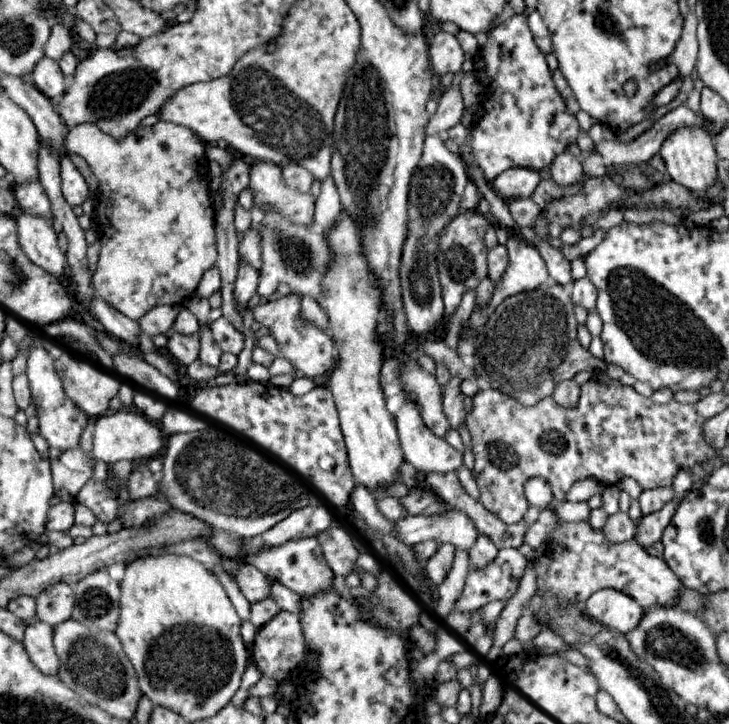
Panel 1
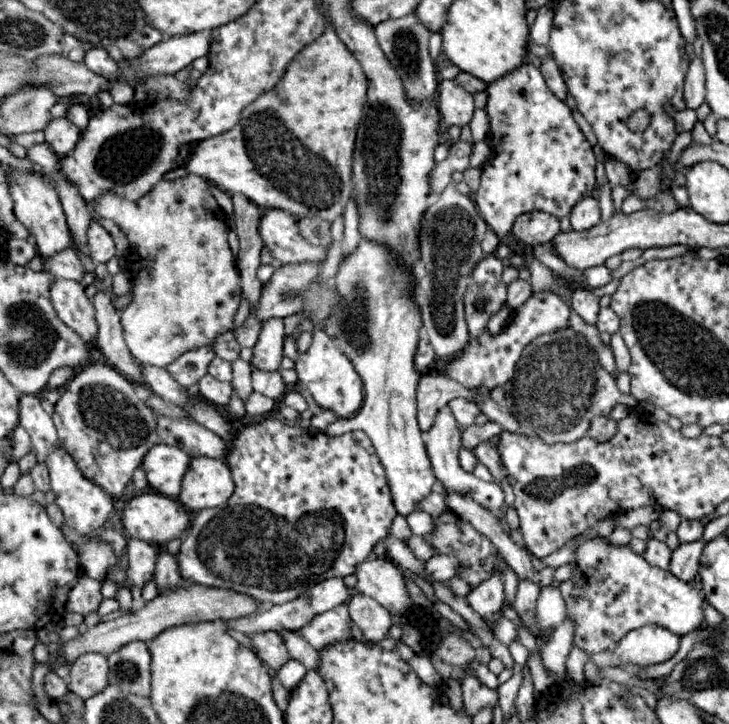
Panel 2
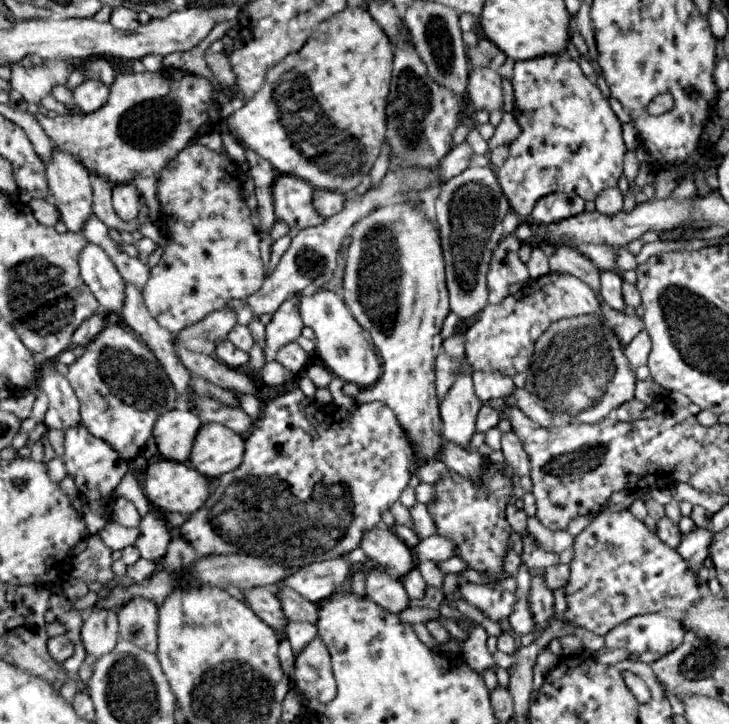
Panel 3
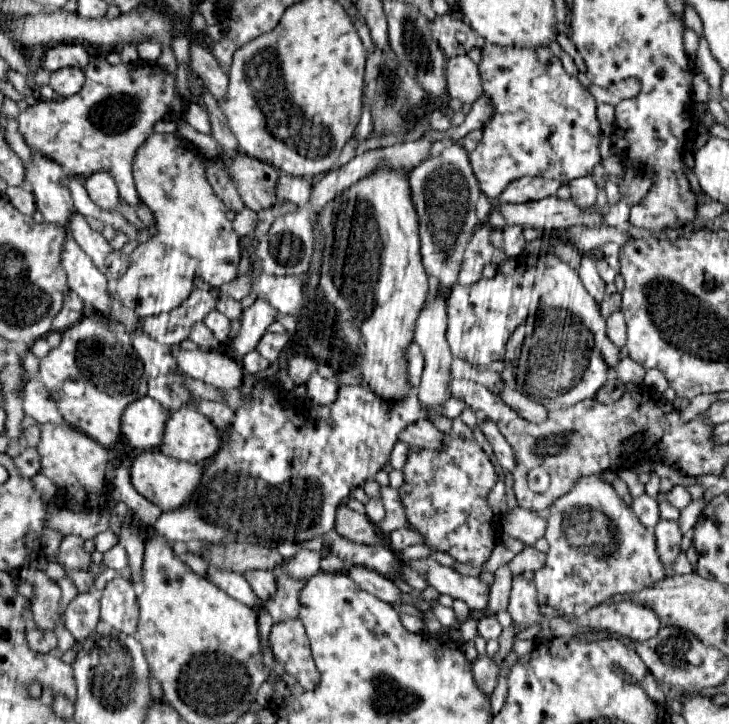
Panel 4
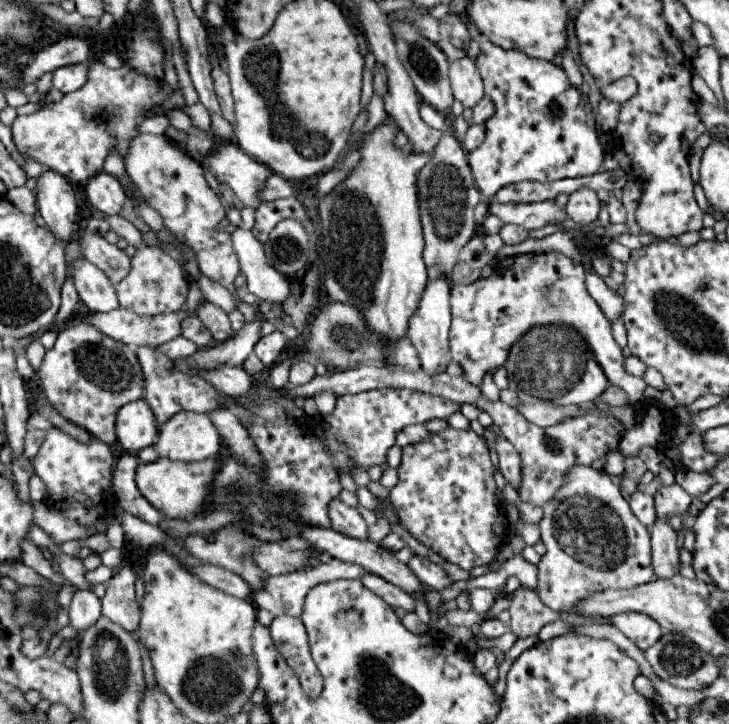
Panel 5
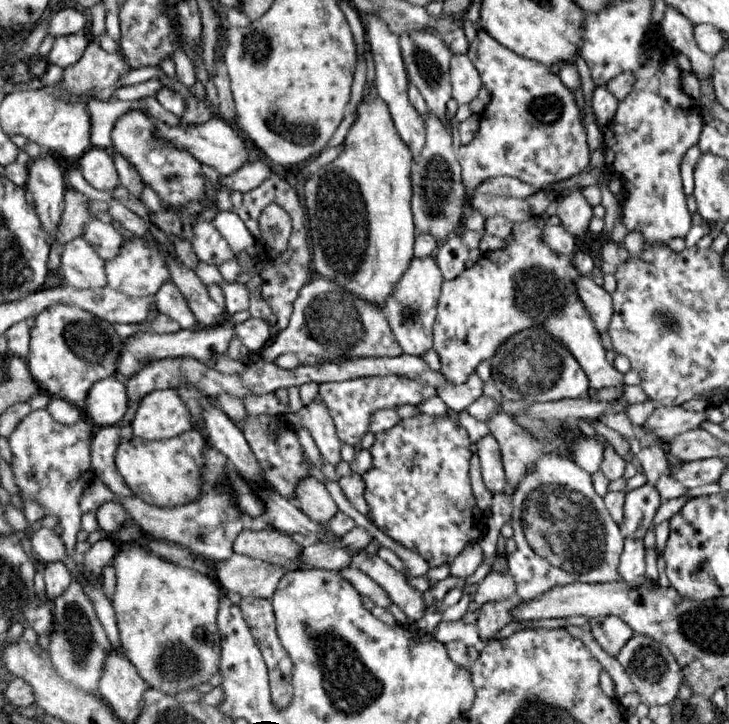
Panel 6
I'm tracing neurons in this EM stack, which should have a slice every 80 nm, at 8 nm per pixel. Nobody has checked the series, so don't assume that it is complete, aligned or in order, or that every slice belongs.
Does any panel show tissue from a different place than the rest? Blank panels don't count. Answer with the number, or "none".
none

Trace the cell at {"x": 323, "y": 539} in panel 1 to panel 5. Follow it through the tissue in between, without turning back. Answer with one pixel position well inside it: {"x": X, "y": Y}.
{"x": 397, "y": 599}

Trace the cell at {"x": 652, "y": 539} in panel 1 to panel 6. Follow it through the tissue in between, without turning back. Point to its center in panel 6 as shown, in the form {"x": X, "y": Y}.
{"x": 631, "y": 569}

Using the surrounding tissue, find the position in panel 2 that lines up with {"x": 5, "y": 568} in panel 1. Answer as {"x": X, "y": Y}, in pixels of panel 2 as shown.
{"x": 37, "y": 645}

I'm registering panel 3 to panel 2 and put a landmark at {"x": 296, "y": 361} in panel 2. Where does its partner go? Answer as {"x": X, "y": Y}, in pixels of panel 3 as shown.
{"x": 316, "y": 331}

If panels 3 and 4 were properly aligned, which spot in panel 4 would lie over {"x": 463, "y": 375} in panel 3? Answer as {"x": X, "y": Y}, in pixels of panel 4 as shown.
{"x": 440, "y": 358}

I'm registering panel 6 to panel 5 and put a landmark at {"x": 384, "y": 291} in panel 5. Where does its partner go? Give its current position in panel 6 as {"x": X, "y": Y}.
{"x": 370, "y": 279}

